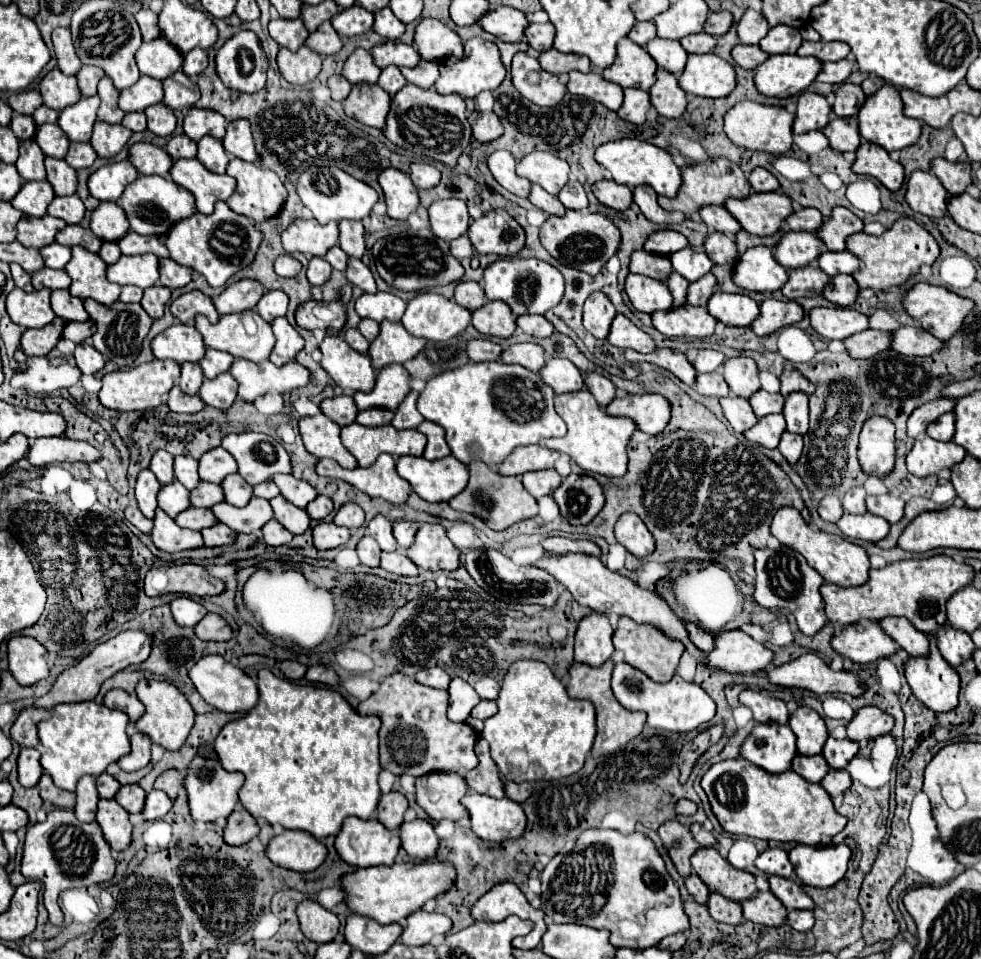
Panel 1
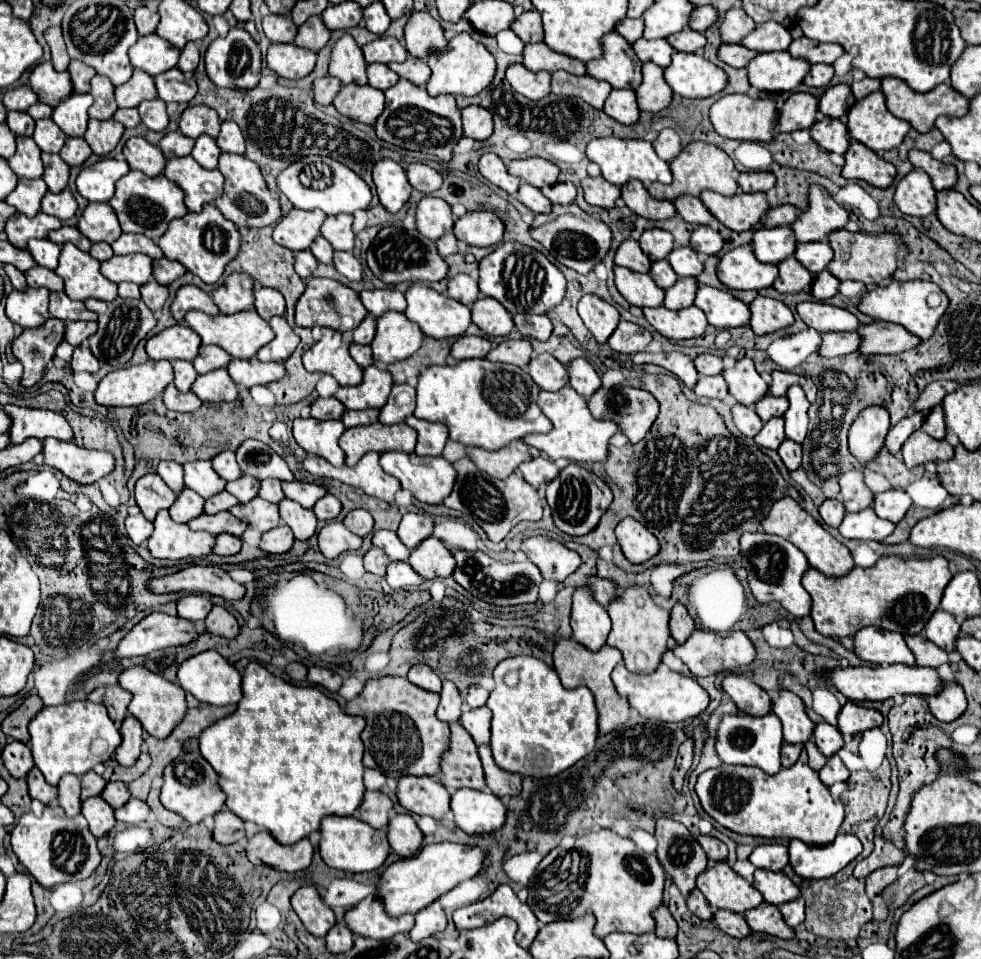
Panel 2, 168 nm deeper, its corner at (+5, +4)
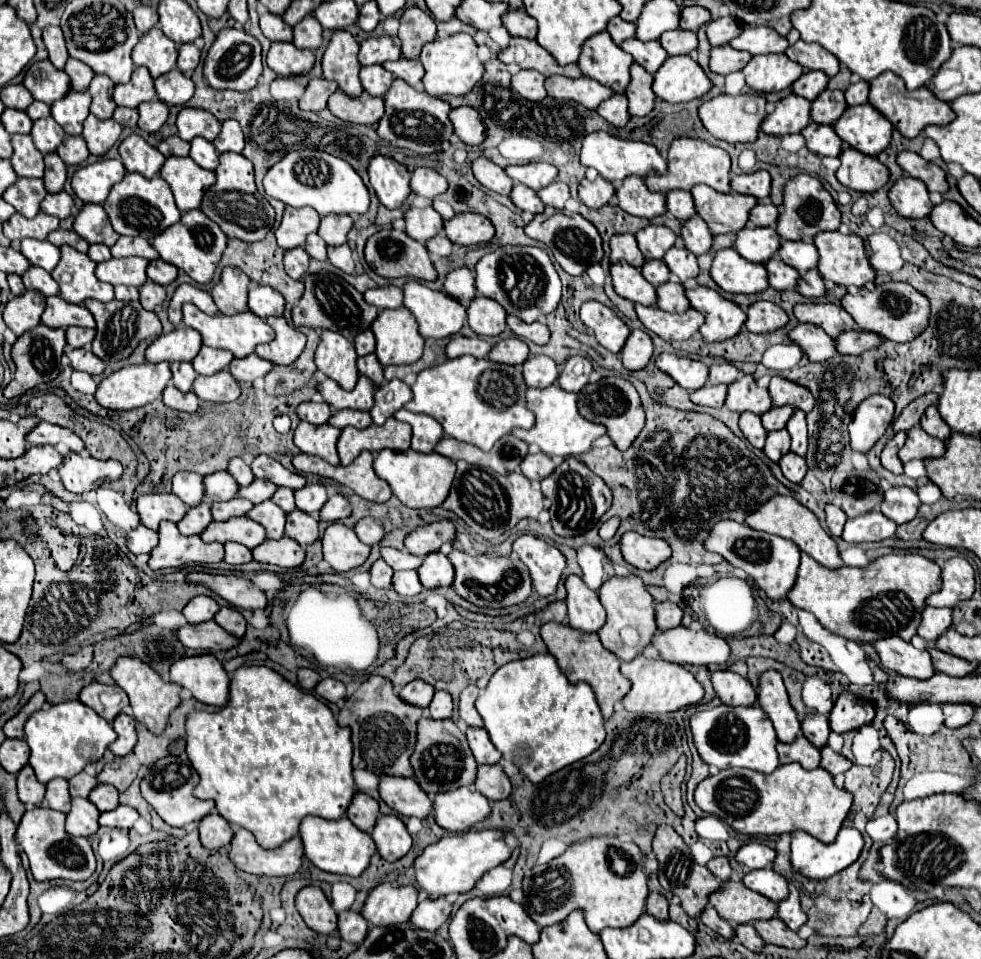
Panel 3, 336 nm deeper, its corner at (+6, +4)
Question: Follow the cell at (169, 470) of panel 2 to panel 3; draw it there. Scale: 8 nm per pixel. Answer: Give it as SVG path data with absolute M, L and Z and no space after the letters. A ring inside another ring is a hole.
M179 472L173 476L173 494L177 494L187 506L203 502L203 476L195 472Z

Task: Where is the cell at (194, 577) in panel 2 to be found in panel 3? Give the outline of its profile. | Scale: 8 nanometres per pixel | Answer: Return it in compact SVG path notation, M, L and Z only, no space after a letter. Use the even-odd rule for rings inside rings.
M191 572L187 574L191 582L199 582L215 590L223 600L233 604L235 608L245 608L245 610L257 610L267 606L265 592L259 590L251 580L247 578L237 578L237 576L209 576L205 572Z

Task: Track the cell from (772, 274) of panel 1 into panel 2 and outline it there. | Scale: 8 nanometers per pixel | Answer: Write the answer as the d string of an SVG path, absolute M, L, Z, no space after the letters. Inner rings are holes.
M738 246L718 262L718 278L732 290L762 290L774 284L778 268L756 260L752 246Z

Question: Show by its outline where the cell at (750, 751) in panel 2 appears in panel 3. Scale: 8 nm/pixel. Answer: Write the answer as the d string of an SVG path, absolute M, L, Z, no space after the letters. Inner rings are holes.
M721 704L711 710L697 712L689 716L689 730L693 734L693 744L705 764L717 768L749 768L763 774L771 774L777 766L777 736L771 720L759 706L727 706Z

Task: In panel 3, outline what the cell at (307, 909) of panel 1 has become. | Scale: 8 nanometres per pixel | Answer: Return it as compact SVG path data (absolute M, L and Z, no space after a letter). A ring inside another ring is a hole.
M305 886L303 890L299 890L297 910L311 930L319 934L331 934L337 930L337 912L333 910L321 888Z

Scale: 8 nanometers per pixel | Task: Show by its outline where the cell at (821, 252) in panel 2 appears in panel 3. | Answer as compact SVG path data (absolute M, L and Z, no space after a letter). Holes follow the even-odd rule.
M781 240L777 256L785 260L785 264L793 266L799 274L811 270L817 266L817 248L811 242L791 242L791 240Z

